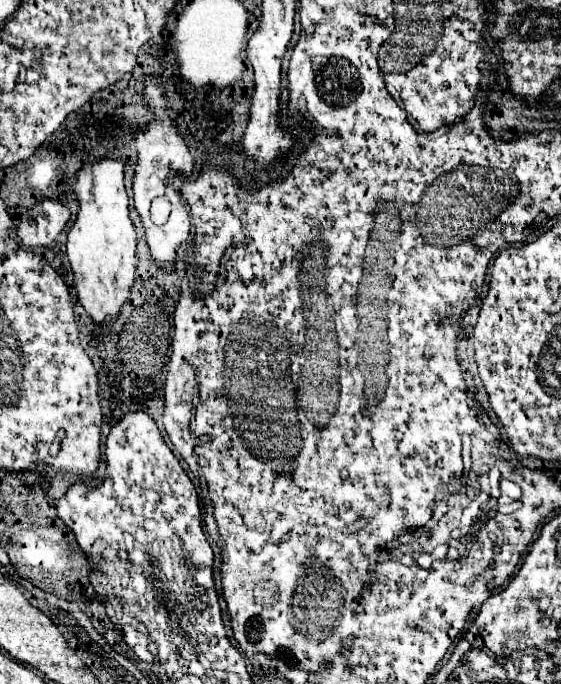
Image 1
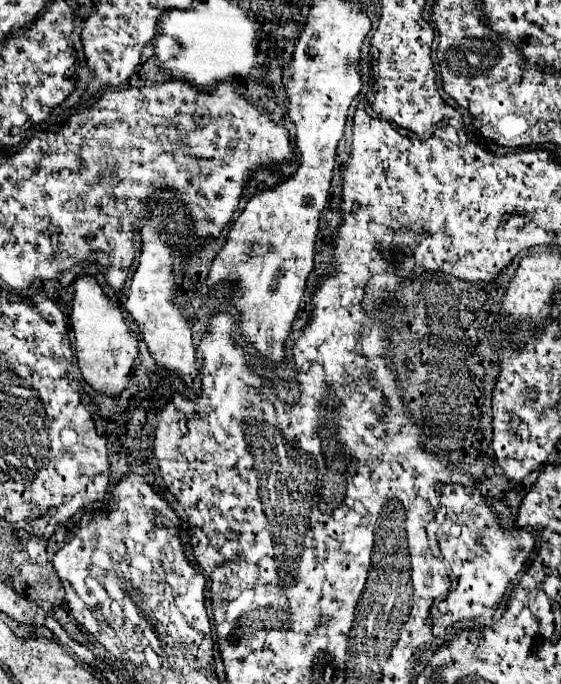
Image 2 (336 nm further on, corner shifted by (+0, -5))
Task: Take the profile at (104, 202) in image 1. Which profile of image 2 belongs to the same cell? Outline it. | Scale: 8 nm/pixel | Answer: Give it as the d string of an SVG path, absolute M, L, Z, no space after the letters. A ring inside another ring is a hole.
M84 271L74 281L74 301L72 301L72 331L74 331L74 351L82 377L98 391L118 395L130 379L132 369L138 359L138 339L124 317L118 303L114 303L100 287L96 275Z

